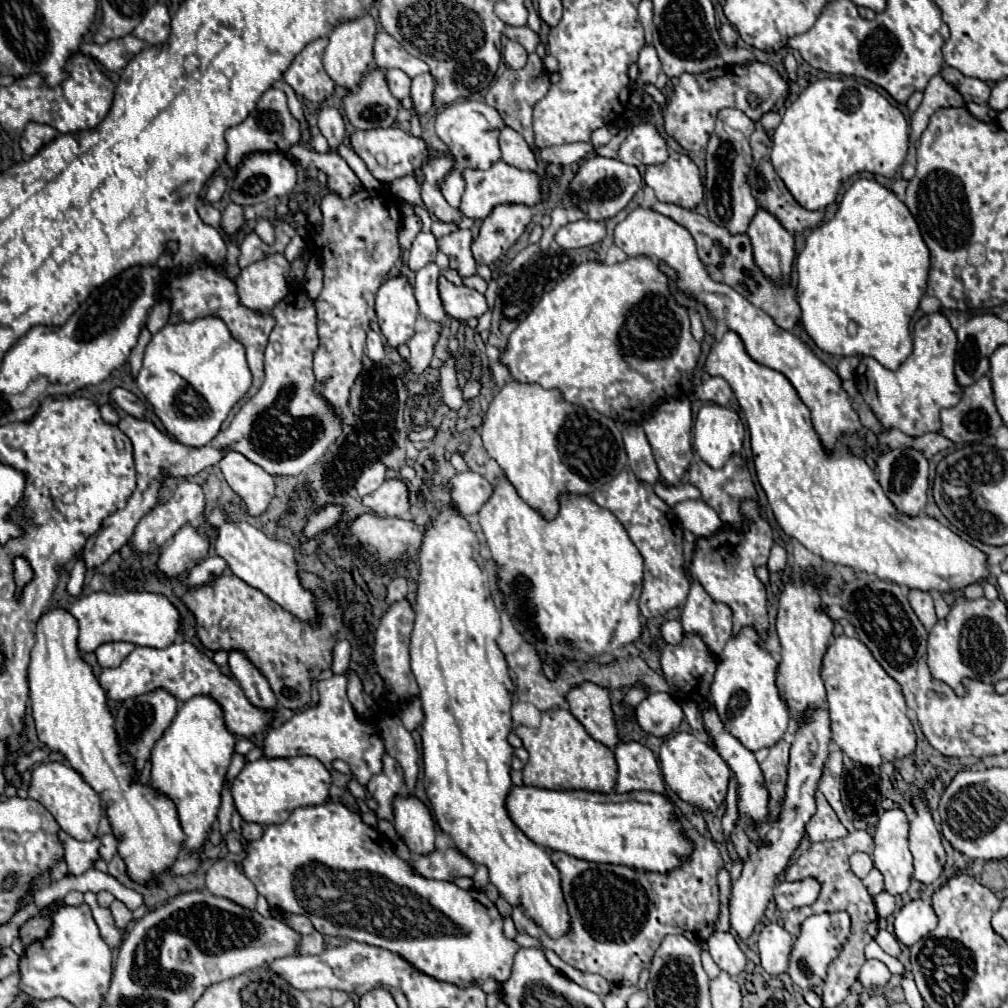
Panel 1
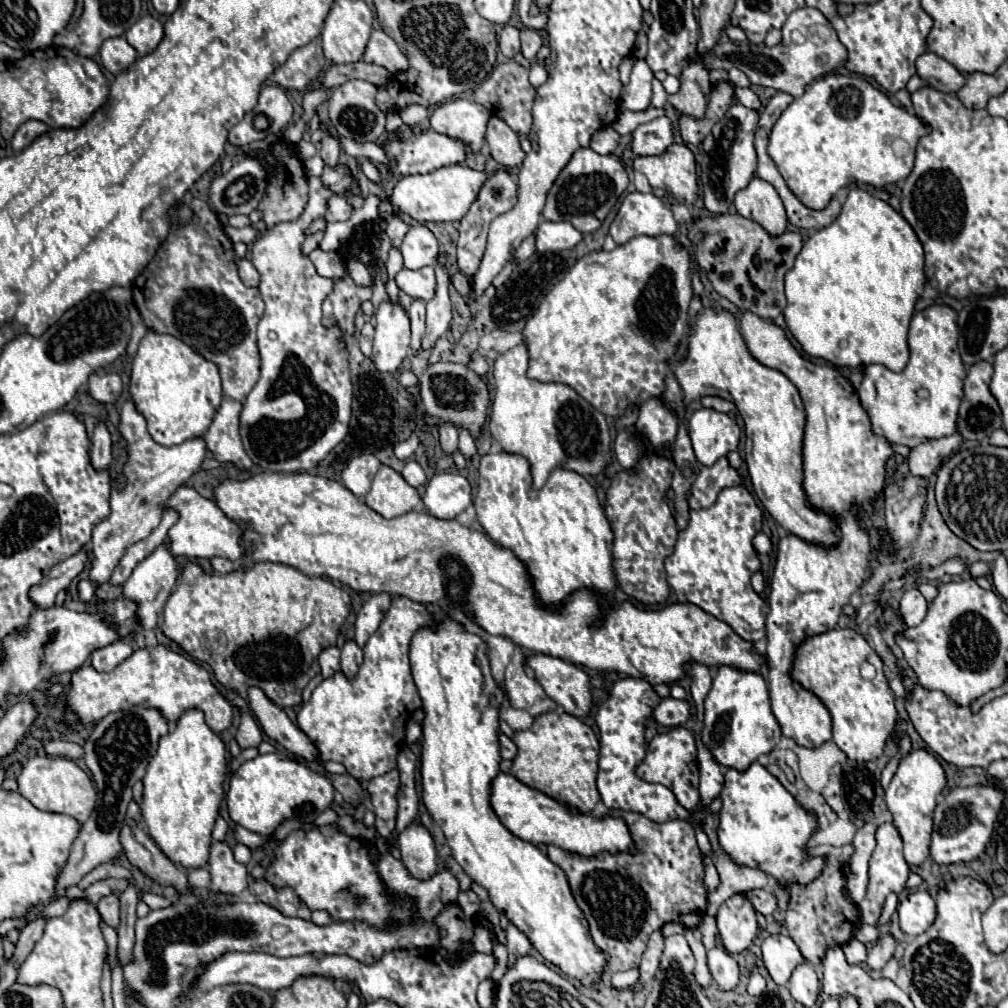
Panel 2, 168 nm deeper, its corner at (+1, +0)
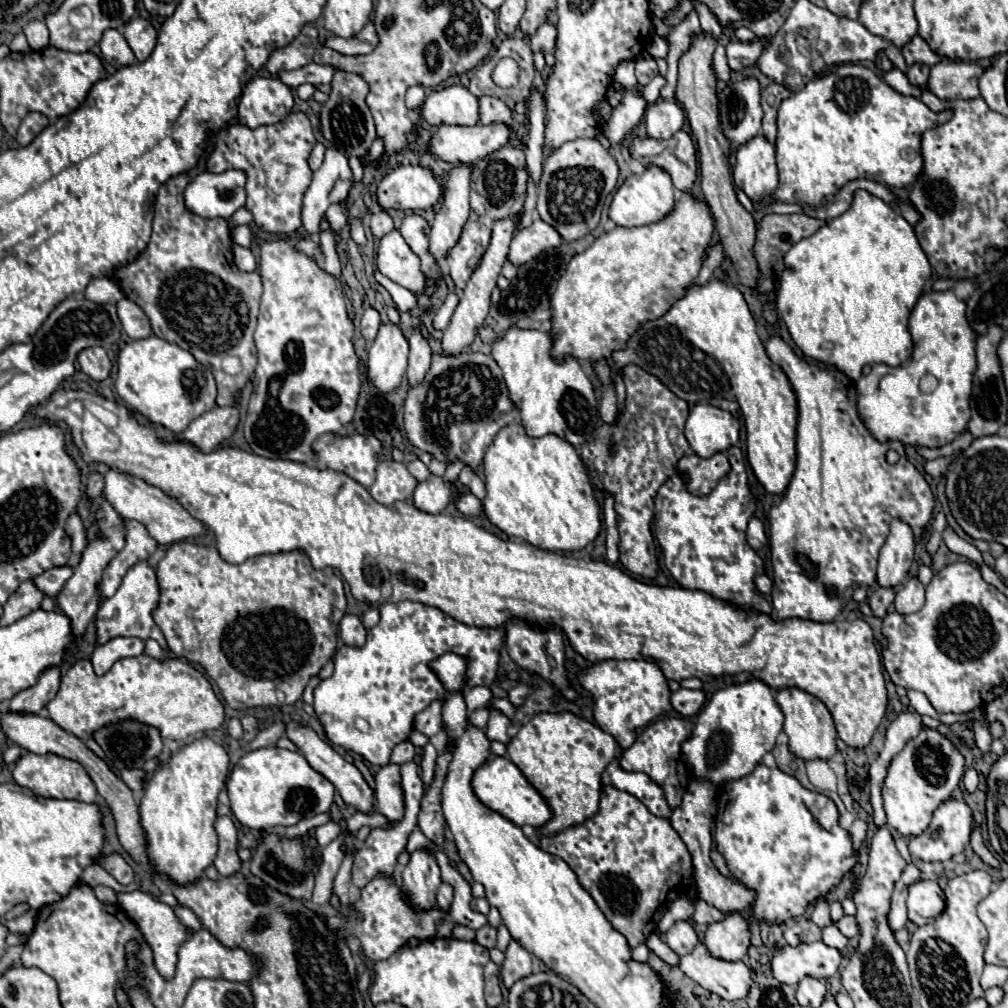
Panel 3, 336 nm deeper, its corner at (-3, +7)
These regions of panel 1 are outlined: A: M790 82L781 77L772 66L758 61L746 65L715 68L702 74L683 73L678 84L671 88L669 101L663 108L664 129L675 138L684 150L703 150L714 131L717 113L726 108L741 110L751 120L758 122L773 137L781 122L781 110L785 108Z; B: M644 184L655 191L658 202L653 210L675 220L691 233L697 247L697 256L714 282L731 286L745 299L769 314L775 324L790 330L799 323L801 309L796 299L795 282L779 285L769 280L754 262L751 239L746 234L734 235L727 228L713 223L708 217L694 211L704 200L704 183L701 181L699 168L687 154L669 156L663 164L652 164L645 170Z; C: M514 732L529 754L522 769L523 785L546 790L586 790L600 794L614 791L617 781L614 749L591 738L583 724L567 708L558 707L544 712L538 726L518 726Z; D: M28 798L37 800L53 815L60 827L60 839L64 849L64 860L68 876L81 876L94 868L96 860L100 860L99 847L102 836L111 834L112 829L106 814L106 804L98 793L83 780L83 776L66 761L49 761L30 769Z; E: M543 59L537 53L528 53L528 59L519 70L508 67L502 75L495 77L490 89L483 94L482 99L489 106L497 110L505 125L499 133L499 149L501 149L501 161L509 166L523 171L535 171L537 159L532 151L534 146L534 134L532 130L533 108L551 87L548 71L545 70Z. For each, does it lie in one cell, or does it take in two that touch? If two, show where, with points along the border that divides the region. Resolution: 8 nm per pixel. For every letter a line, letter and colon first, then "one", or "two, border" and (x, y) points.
A: two, border (780, 112), (767, 110), (758, 121)
B: two, border (658, 201), (675, 203), (693, 210)
C: one
D: two, border (103, 802), (101, 817), (93, 837), (79, 840), (65, 831), (60, 831)
E: two, border (506, 124), (515, 130), (531, 147)

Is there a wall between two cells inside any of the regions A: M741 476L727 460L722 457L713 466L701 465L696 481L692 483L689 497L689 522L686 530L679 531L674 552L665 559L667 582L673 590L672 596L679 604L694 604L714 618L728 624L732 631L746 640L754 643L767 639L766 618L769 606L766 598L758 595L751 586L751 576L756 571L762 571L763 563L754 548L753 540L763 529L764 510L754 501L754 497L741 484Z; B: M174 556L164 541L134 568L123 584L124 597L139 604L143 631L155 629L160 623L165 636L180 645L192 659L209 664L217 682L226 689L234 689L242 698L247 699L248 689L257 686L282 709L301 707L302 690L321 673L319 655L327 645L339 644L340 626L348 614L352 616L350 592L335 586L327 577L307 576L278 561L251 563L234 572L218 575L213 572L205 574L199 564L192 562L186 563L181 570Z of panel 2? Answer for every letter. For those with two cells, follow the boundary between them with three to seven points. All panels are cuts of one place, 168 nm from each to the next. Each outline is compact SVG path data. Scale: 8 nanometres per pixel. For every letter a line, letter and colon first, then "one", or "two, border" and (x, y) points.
A: two, border (741, 484), (726, 487), (711, 505), (691, 509)
B: two, border (182, 570), (162, 608), (160, 622)

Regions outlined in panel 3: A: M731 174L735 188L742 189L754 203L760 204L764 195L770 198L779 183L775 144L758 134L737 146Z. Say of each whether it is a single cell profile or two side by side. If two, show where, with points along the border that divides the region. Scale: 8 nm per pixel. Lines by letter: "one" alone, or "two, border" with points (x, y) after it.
A: one

